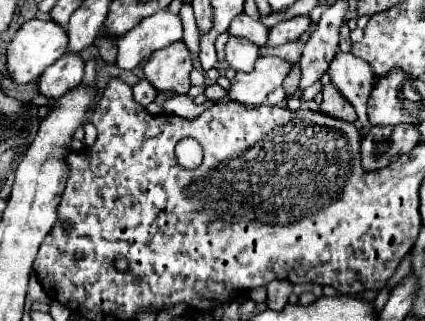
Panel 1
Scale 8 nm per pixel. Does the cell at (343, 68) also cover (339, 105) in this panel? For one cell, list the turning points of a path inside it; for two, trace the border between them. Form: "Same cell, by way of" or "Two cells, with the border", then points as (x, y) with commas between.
Two cells, with the border (330, 82), (336, 86), (336, 90), (339, 90), (340, 94), (344, 95), (344, 98), (348, 99), (348, 102), (351, 102), (358, 117), (357, 121)

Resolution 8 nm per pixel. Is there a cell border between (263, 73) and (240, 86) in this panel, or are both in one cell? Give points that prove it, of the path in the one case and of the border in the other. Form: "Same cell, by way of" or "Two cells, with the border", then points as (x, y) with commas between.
Same cell, by way of (252, 85)

